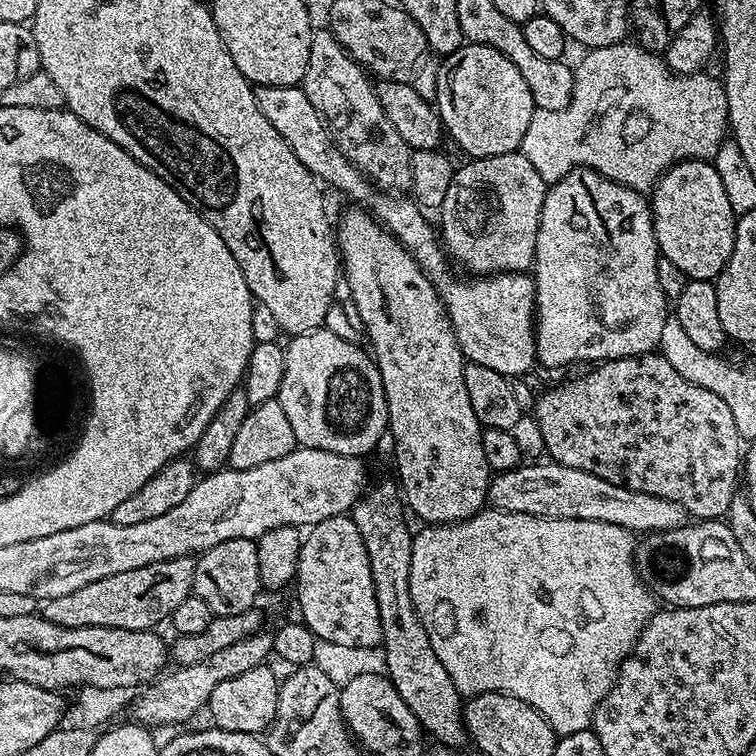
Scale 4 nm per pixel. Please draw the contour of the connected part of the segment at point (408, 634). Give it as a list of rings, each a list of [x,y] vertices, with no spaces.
[[[388,480],[375,484],[365,491],[350,515],[354,526],[358,526],[358,534],[362,534],[366,558],[370,558],[370,578],[374,578],[380,615],[380,644],[388,667],[386,675],[425,733],[435,743],[460,750],[463,744],[469,743],[464,725],[465,701],[454,686],[454,678],[446,674],[446,666],[434,654],[430,634],[426,634],[426,626],[422,626],[422,618],[418,618],[410,598],[410,550],[414,532],[408,529],[406,504],[401,489],[393,481],[393,485]]]

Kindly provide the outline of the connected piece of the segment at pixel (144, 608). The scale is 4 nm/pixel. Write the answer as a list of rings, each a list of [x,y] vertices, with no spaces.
[[[179,556],[150,566],[138,566],[138,570],[126,570],[126,574],[110,574],[110,578],[98,578],[98,582],[74,590],[74,594],[43,601],[42,614],[58,626],[106,626],[146,632],[160,626],[156,624],[163,620],[165,623],[179,604],[192,595],[195,569],[193,557]]]

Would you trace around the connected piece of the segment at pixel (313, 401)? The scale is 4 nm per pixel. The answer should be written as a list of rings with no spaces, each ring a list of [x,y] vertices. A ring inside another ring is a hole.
[[[321,326],[314,332],[303,332],[300,336],[291,337],[284,348],[286,358],[286,374],[282,374],[282,386],[280,387],[279,402],[282,410],[286,410],[286,418],[290,427],[294,430],[294,438],[301,448],[313,448],[314,450],[330,450],[334,454],[346,454],[347,456],[367,457],[367,452],[379,442],[385,439],[388,432],[388,407],[386,406],[386,394],[382,386],[382,374],[380,367],[376,365],[375,359],[367,351],[363,352],[356,344],[351,344],[344,336],[331,332],[328,326]]]

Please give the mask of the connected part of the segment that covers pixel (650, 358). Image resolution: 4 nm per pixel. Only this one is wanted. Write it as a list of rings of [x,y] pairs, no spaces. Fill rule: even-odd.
[[[655,351],[645,352],[643,356],[606,360],[589,368],[592,369],[585,374],[584,380],[568,380],[565,384],[556,384],[553,388],[546,389],[536,400],[536,428],[540,431],[540,440],[544,443],[545,450],[552,455],[549,457],[562,466],[574,466],[574,470],[598,474],[598,478],[606,478],[606,482],[614,482],[618,486],[626,486],[642,494],[654,494],[670,502],[678,502],[678,506],[685,508],[689,517],[701,520],[723,517],[730,502],[738,494],[738,481],[742,476],[742,441],[738,434],[738,426],[734,426],[730,406],[726,406],[726,402],[722,402],[718,394],[710,394],[710,390],[702,390],[702,386],[686,382],[686,378],[682,378],[682,374],[678,374],[678,370],[674,370],[674,366],[670,366],[670,362],[666,362],[666,358]]]

